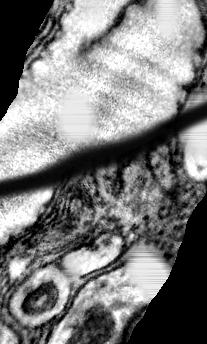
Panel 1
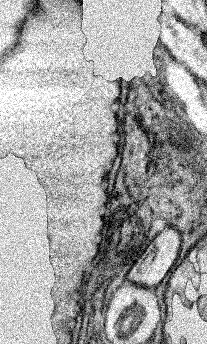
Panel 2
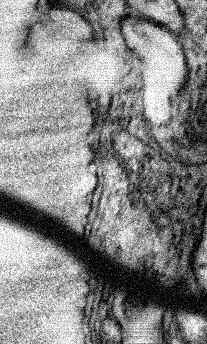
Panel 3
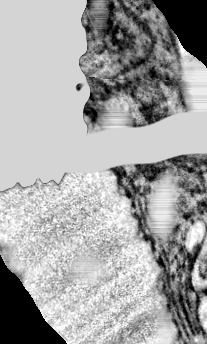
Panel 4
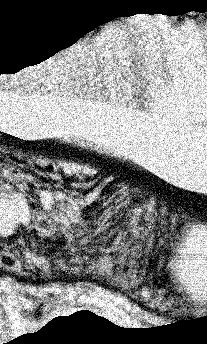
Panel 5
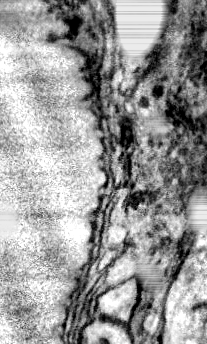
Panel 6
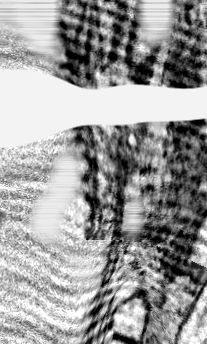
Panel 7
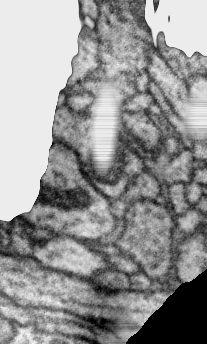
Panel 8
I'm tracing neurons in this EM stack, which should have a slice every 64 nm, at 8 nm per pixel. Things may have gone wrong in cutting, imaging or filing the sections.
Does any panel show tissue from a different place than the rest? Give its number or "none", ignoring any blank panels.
8

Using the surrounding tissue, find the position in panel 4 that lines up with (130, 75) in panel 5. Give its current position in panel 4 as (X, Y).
(32, 196)

